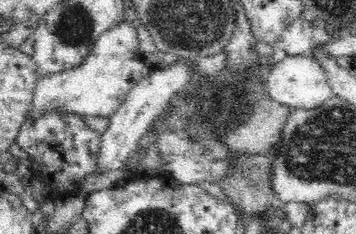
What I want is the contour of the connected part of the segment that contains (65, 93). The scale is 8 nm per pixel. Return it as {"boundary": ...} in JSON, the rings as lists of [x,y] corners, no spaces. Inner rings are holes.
{"boundary":[[[126,18],[122,23],[103,32],[90,48],[84,61],[79,68],[43,77],[33,90],[33,100],[27,115],[36,119],[47,109],[55,109],[61,113],[79,114],[82,117],[110,118],[121,108],[121,102],[125,100],[131,88],[151,72],[151,68],[145,65],[139,53],[137,26]]]}

